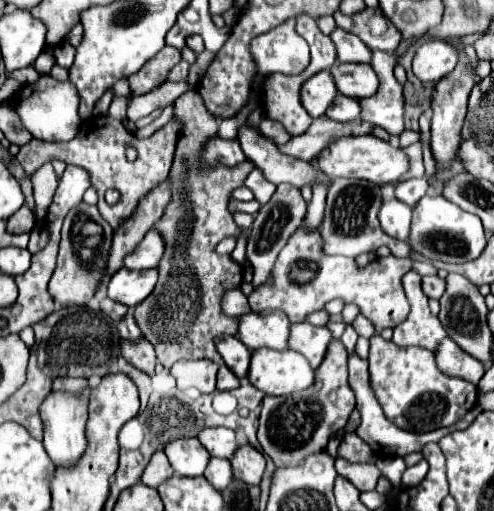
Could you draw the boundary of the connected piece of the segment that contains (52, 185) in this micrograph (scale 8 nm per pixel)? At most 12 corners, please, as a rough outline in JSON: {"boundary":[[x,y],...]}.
{"boundary":[[37,170],[31,178],[35,192],[35,222],[45,222],[57,188],[53,170]]}

